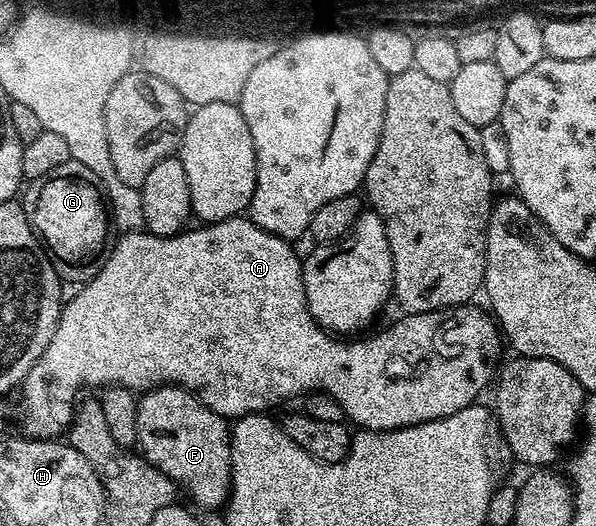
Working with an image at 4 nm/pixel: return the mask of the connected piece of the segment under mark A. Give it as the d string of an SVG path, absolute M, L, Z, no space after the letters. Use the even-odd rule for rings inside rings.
M245 215L228 217L226 221L205 223L197 228L201 229L189 227L175 234L174 237L160 237L148 231L121 233L114 240L111 259L107 259L107 263L103 263L98 273L78 288L81 290L70 301L68 298L64 302L57 330L55 335L51 335L51 343L47 343L43 355L39 355L39 359L33 364L31 371L20 386L20 432L24 436L30 439L60 438L73 423L75 406L78 404L77 396L80 395L81 389L87 388L88 385L120 387L134 391L158 389L161 385L178 385L188 393L196 395L204 405L211 407L211 411L215 411L220 417L226 419L245 417L249 413L273 411L269 409L291 400L292 397L301 399L316 391L330 397L340 407L342 414L354 426L358 425L356 427L358 430L371 433L386 433L392 429L415 427L419 423L455 415L455 411L462 411L468 405L474 404L480 398L477 396L488 385L490 388L495 377L495 366L498 364L497 356L501 353L501 345L503 346L503 337L496 320L484 308L483 310L476 309L476 304L470 303L456 305L453 309L436 309L426 313L401 315L401 318L390 329L385 329L382 333L375 334L374 337L365 337L362 341L338 339L322 329L309 314L301 270L303 261L300 256L297 258L296 251L289 246L292 244L286 238L276 237L263 231Z

